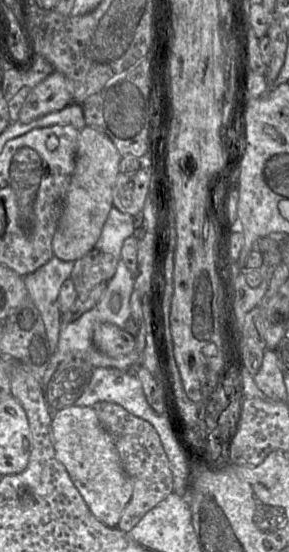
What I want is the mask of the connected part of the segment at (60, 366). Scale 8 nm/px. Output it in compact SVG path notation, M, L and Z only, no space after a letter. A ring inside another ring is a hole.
M119 260L114 276L107 282L106 289L95 307L73 322L62 322L56 351L41 379L44 396L52 414L75 404L89 386L95 368L112 367L119 370L129 370L141 366L142 352L146 346L145 322L141 322L140 330L136 335L135 348L126 355L109 357L99 351L93 343L94 328L99 323L106 322L122 329L125 328L131 315L129 301L134 290L134 277L125 263ZM116 293L121 298L121 307L118 311L113 311L111 295Z

